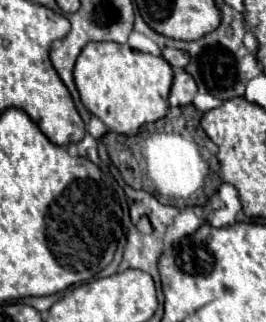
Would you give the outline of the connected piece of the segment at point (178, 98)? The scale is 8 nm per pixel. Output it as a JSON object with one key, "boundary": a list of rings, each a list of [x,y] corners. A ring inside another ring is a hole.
{"boundary":[[[176,71],[174,73],[174,83],[172,83],[172,89],[170,89],[170,105],[176,107],[176,105],[190,105],[192,99],[196,95],[196,81],[192,79],[192,75],[188,75],[186,71]]]}

